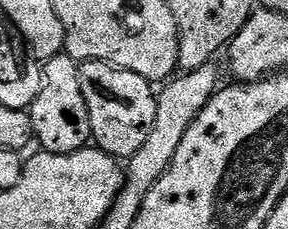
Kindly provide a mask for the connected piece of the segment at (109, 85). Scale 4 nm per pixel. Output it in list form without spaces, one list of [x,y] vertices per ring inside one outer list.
[[[84,61],[80,63],[82,97],[90,109],[91,142],[99,150],[112,155],[117,161],[127,161],[146,145],[150,129],[154,129],[154,116],[158,114],[157,92],[148,80],[116,67],[112,63]]]

